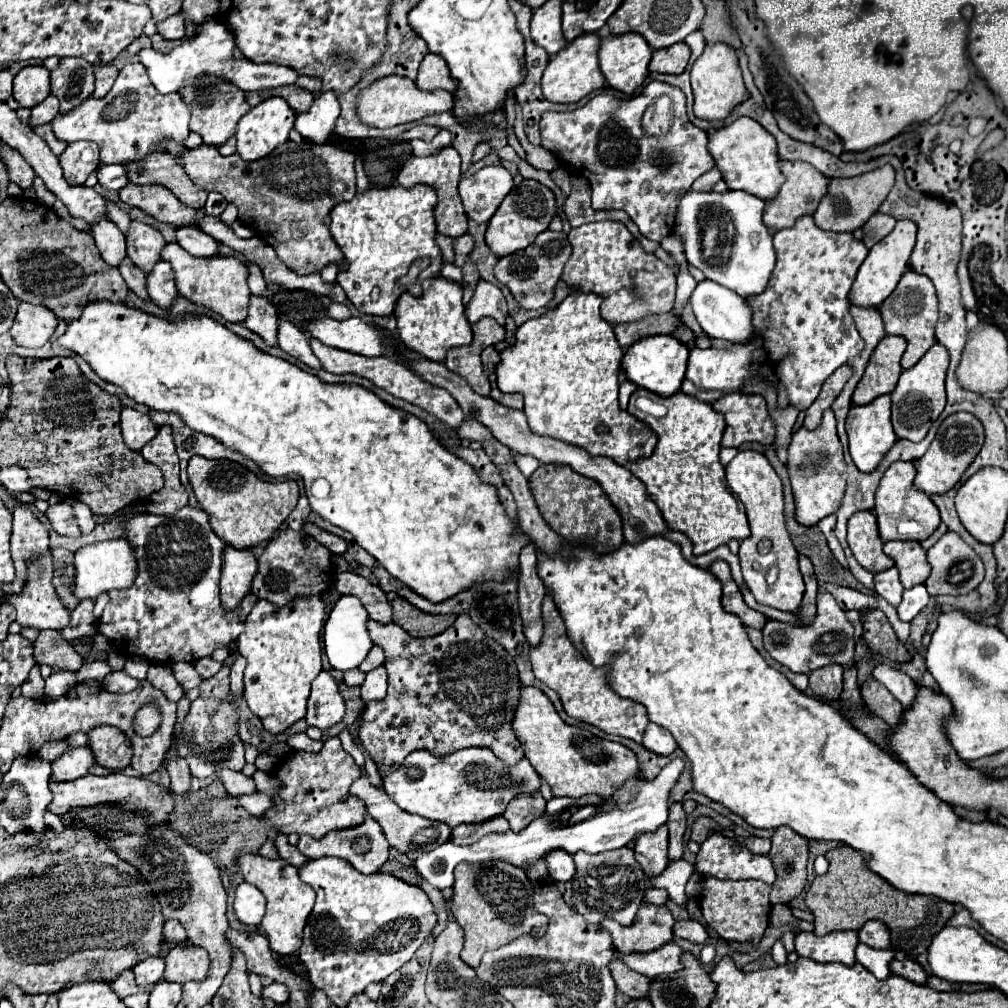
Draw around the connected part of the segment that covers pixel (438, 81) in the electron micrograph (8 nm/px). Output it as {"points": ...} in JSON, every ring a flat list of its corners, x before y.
{"points":[[427,54,419,66,419,76,415,80,419,90,447,90,447,92,455,92,457,90,457,80,451,78,449,68,445,64,445,60,437,54]]}

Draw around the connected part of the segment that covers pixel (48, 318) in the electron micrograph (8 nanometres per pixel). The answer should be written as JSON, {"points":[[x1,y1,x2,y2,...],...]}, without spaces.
{"points":[[21,302,11,326,11,336,19,346,39,348,51,338,55,326,57,316,49,308]]}

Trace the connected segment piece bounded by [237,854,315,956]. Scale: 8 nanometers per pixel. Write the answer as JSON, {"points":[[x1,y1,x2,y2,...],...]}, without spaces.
{"points":[[241,854,237,860,237,868,243,874,243,880,257,886,263,892,263,896,267,898,267,912,261,920,261,928,265,930,265,934,269,938,271,950,281,956,297,952,301,946,303,926,315,904,313,888,309,888,299,878,299,870,283,858,269,860,269,858,263,858,261,854]]}

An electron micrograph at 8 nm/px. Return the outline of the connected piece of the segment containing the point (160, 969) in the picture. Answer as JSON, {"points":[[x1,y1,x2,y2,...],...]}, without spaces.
{"points":[[147,958,143,962,139,962,135,968,135,982,137,986,147,986,147,984,155,984,157,980,163,978,165,972,165,960,163,958]]}

